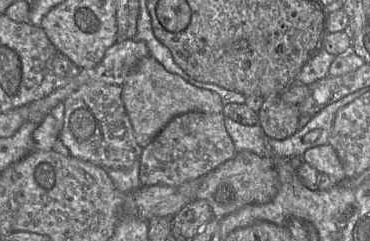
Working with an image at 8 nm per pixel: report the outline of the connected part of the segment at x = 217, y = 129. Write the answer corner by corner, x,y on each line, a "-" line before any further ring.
187,112
171,119
143,148
139,179
143,186
178,186
204,176
232,158
235,147
229,136
223,113

